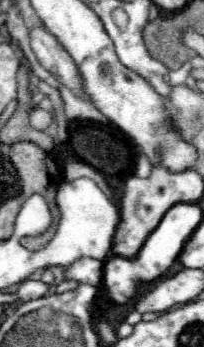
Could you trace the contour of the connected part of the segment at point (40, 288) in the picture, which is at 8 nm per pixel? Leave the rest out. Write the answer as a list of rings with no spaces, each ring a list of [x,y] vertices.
[[[23,281],[21,287],[17,289],[17,297],[19,301],[31,301],[31,299],[37,299],[37,297],[43,297],[47,293],[47,285],[41,283],[41,281]]]

